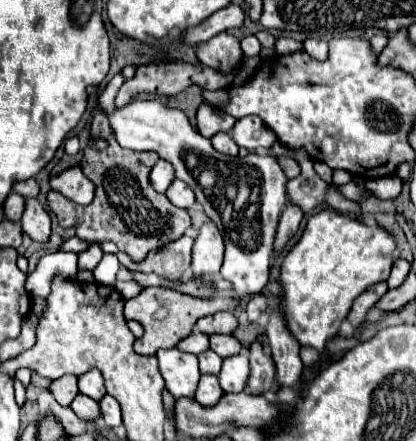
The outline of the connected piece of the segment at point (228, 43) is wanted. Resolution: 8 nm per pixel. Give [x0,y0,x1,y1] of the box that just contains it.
[196,32,244,72]

